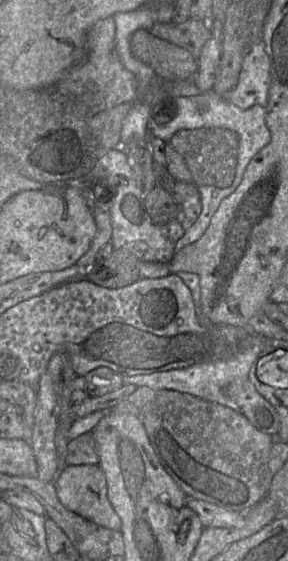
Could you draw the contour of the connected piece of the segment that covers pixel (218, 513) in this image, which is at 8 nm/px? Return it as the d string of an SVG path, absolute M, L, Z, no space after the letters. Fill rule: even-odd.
M186 495L186 505L193 510L204 528L231 528L243 524L243 514Z

